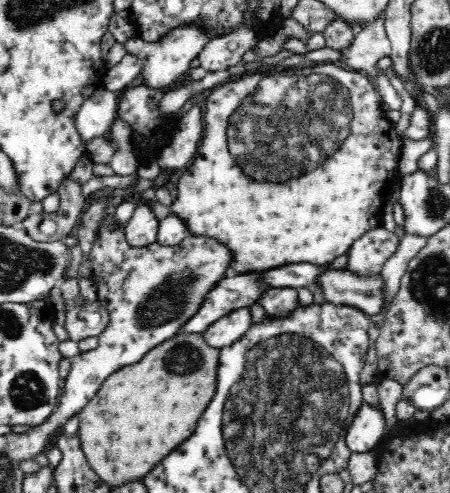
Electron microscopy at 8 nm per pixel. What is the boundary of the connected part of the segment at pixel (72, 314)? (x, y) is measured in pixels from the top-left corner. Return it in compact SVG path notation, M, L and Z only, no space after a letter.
M96 300L92 304L75 306L66 311L66 324L68 338L74 342L97 337L108 326L108 311Z

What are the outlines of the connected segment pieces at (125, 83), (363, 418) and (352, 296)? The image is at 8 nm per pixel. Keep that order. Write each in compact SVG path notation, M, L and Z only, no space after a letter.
M127 52L120 62L107 69L101 85L112 92L121 93L138 82L142 67L139 58Z
M363 402L343 434L343 439L352 452L372 451L375 446L383 444L384 428L386 428L386 421L382 409L371 407Z
M334 270L322 274L315 286L323 289L326 302L335 306L350 306L369 317L378 315L384 307L385 283L382 276L359 276Z

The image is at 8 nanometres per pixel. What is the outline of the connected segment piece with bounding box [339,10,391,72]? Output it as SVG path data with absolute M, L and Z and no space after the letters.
M385 10L377 15L372 24L368 24L362 30L357 31L354 37L354 41L348 49L339 51L343 55L343 61L340 65L356 71L376 70L378 60L384 56L389 56L391 53L390 39L388 39L385 31Z

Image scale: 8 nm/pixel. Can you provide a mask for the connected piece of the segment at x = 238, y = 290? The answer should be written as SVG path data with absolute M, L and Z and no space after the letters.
M240 274L233 277L226 276L208 295L204 297L204 303L198 310L196 315L193 315L187 324L182 328L182 331L190 333L202 333L206 331L216 320L227 316L230 312L240 308L250 307L258 302L258 298L266 293L267 288L261 284L261 276L256 274Z

